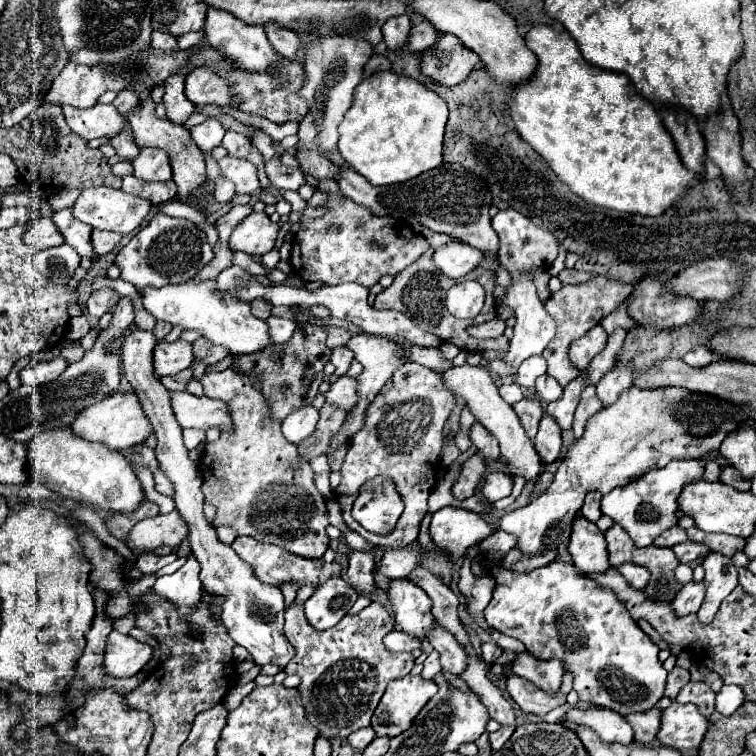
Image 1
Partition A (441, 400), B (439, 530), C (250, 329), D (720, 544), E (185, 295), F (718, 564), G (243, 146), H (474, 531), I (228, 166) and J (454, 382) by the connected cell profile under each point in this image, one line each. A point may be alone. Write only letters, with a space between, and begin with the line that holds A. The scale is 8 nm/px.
A
B H
C E
D
F
G
I
J

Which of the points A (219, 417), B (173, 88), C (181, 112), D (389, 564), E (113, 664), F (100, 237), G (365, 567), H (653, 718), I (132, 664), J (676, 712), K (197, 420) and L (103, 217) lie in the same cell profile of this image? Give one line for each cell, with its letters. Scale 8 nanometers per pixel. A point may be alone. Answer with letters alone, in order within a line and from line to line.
A K
B C
D
E I
F
G
H
J
L

